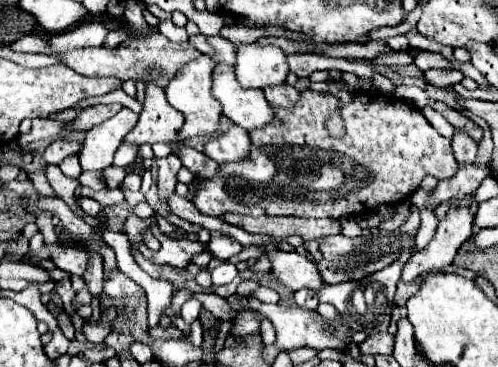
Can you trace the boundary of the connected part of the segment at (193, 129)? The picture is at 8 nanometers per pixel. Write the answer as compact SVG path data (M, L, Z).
M199 55L195 61L183 65L179 73L167 85L167 101L171 107L183 113L185 125L179 131L181 139L195 137L195 135L211 135L219 131L219 117L221 117L221 103L211 95L211 73L215 67L215 59L211 55Z

